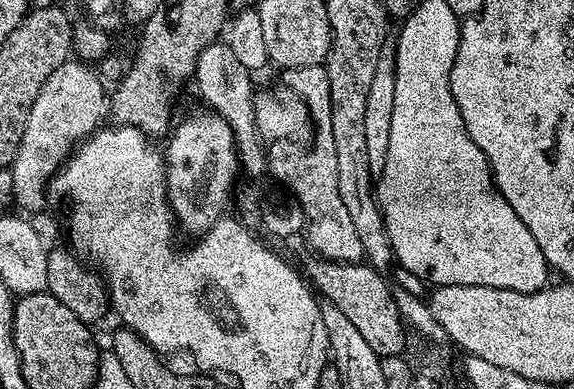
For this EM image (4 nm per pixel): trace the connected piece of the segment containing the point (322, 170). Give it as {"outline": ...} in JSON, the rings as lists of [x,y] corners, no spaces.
{"outline":[[[324,65],[285,70],[283,76],[290,86],[288,89],[309,110],[313,147],[302,158],[287,159],[277,174],[282,184],[297,197],[294,198],[296,205],[301,207],[305,217],[303,234],[309,237],[309,246],[314,250],[312,253],[330,262],[361,262],[365,256],[363,244],[339,197],[339,163],[335,156],[335,131],[331,128],[331,80]]]}

